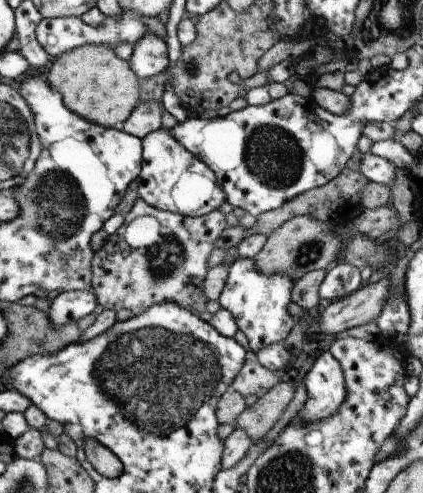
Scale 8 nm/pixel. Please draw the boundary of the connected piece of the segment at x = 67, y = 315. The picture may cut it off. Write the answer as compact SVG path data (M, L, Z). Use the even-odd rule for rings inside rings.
M64 291L51 302L47 314L51 326L63 326L92 314L97 304L97 296L93 291Z

